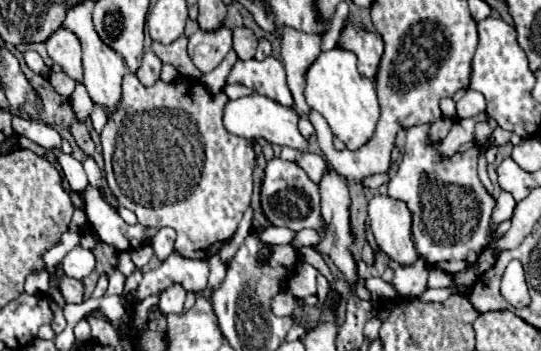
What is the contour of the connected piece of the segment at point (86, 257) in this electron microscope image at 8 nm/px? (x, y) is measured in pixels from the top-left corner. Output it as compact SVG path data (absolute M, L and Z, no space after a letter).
M75 246L63 260L63 270L67 276L73 276L77 280L87 278L95 268L95 256L91 250L83 246Z

